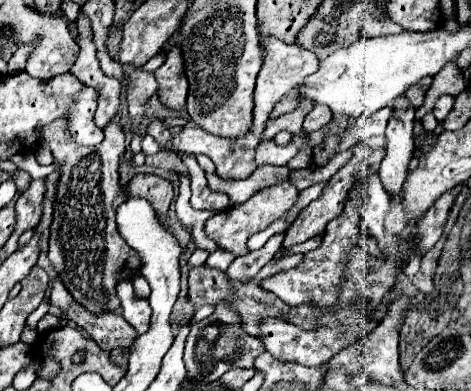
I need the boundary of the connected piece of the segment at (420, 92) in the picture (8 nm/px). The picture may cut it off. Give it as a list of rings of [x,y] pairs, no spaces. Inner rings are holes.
[[[420,80],[420,84],[416,84],[416,88],[410,88],[410,90],[406,92],[406,98],[410,100],[410,104],[412,104],[414,108],[420,108],[420,106],[422,106],[422,100],[424,100],[426,90],[428,90],[430,84],[432,84],[432,80]]]

